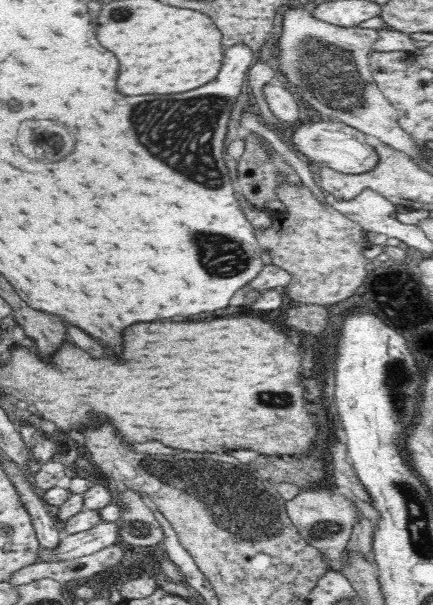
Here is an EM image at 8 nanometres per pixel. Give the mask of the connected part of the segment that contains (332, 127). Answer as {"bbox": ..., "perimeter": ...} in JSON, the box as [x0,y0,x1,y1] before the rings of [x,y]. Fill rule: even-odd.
{"bbox":[287,119,380,174],"perimeter":[[[323,119],[300,123],[287,140],[315,167],[324,166],[344,174],[362,174],[376,166],[380,153],[378,148],[366,142],[364,135],[362,131],[348,126],[347,123]]]}

